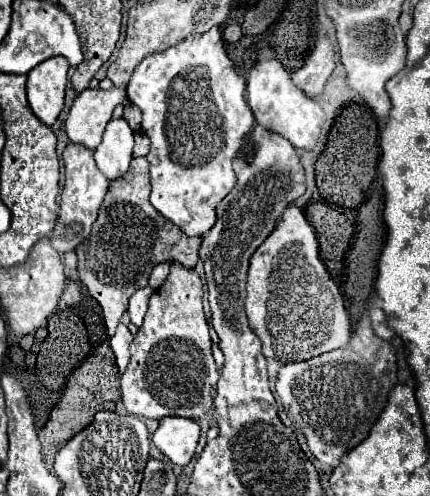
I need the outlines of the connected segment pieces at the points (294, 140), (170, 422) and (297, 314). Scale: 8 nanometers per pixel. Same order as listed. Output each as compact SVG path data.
M276 59L258 61L248 75L246 91L248 91L248 105L254 113L256 123L264 125L268 131L274 131L286 137L294 147L312 149L316 145L320 127L324 123L324 111L314 99L310 99L308 95L302 95L302 91L294 87L292 75L284 69L280 61Z
M166 417L154 431L152 441L174 465L184 467L194 457L198 437L200 427L196 421L186 417Z
M296 205L286 207L274 231L254 251L246 291L248 323L260 337L266 359L280 363L306 361L314 355L340 349L350 339L350 317L344 309L340 289L318 257L314 227Z

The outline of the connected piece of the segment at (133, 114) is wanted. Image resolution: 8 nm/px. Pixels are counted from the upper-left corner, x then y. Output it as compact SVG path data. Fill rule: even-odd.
M126 105L126 107L124 107L124 119L126 119L126 123L130 125L132 131L138 131L138 129L140 129L140 119L142 119L142 115L140 115L138 107Z

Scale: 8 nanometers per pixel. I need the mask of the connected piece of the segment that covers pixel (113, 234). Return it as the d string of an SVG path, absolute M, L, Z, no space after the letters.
M134 157L128 173L110 183L92 233L76 249L80 281L104 309L108 335L114 335L122 313L128 309L130 295L148 285L148 275L158 263L178 259L184 267L194 267L198 261L200 237L188 237L150 205L148 173L148 159Z

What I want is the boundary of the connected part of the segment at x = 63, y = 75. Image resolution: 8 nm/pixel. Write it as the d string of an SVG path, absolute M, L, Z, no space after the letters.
M50 57L28 73L28 103L34 115L46 125L52 125L64 107L68 69L70 63L66 57Z

